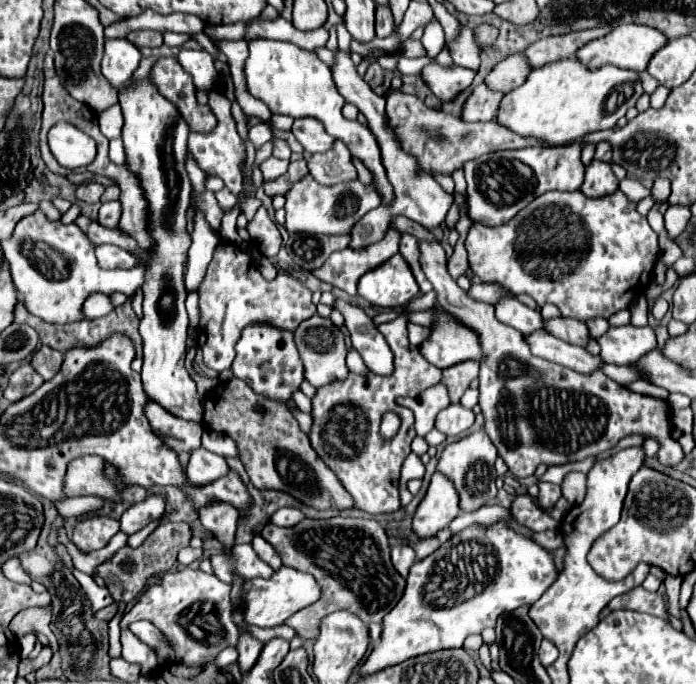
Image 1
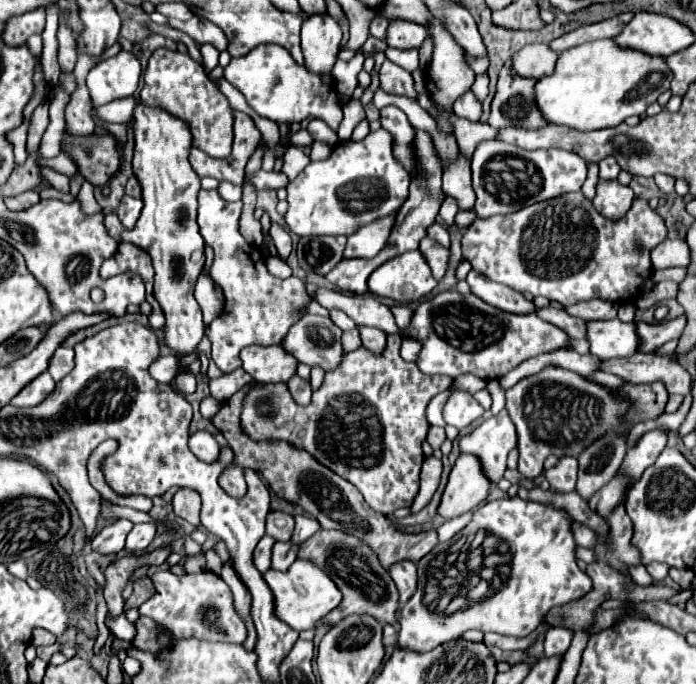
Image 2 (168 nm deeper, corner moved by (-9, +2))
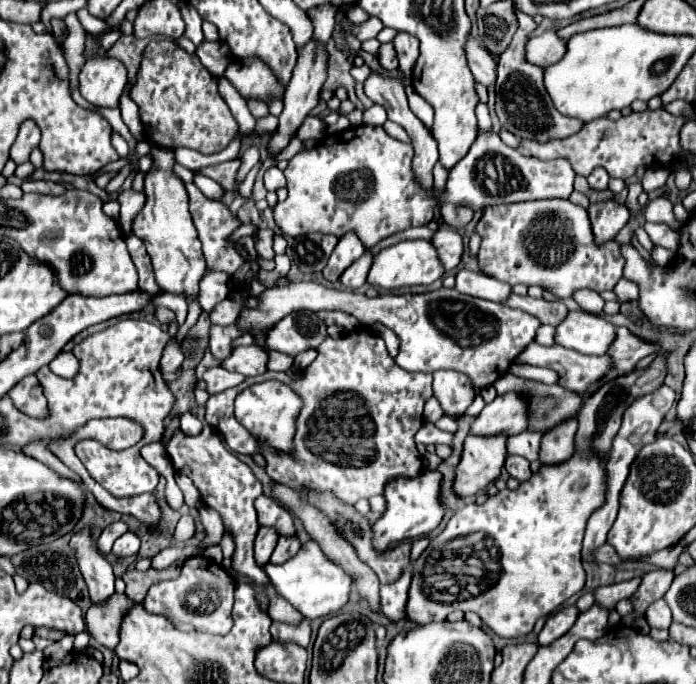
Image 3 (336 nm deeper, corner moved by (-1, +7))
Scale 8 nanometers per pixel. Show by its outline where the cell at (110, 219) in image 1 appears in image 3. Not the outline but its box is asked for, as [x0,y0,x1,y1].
[118,190,144,234]

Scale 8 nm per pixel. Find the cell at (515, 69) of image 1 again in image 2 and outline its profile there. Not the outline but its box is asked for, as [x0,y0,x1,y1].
[512,45,558,77]

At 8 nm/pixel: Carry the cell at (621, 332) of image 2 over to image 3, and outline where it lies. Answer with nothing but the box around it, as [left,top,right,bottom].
[556,310,616,354]

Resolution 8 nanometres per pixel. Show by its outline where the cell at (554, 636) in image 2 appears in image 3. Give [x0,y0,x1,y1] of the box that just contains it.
[538,606,580,646]

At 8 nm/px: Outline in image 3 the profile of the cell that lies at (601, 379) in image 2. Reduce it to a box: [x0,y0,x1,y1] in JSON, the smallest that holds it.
[510,364,560,384]

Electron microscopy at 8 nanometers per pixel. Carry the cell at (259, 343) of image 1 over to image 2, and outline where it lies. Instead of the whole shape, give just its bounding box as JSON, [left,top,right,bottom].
[240,345,296,383]

